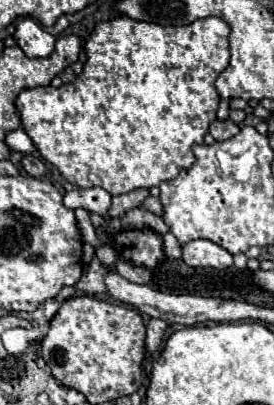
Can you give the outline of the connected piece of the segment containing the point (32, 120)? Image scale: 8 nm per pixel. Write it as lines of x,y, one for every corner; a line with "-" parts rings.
115,17
111,21
103,21
95,27
93,35
89,37
89,41
85,43
85,53
87,53
87,63
81,71
81,75
67,85
61,87
35,87
35,89
23,89
17,97
17,111
21,113
21,125
25,129
25,133
31,137
33,145
37,147
37,151
41,153
41,157
51,163
53,167
59,169
59,173
73,185
79,187
103,187
107,189
111,195
121,195
139,187
151,189
157,187
165,181
171,181
181,169
189,169
195,163
193,145
201,145
205,135
209,133
209,125
215,121
217,109
219,109
219,93
215,89
215,81
219,77
219,73
227,67
229,63
229,33
231,27
217,17
207,17
207,19
199,19
195,23
191,23
191,27
163,27
157,23
145,23
145,21
135,21
135,19
127,19
127,17

